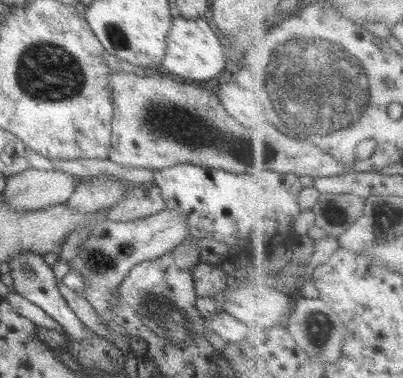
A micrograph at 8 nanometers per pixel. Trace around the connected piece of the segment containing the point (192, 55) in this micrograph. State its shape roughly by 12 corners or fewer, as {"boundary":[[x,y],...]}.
{"boundary":[[205,17],[172,20],[163,70],[213,80],[225,46]]}

